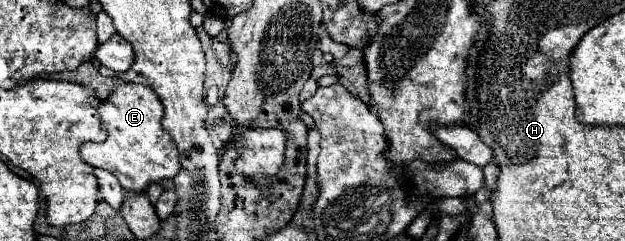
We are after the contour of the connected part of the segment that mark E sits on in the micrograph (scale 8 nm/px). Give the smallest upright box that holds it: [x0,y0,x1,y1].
[80,83,182,193]

